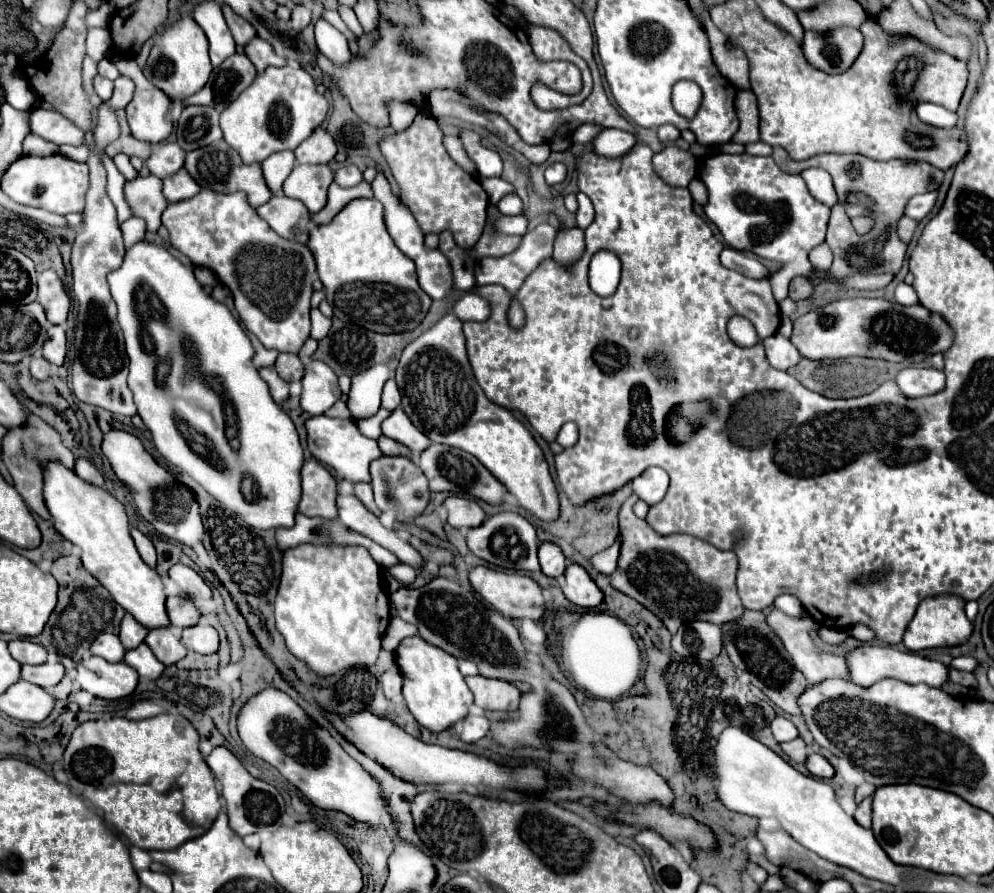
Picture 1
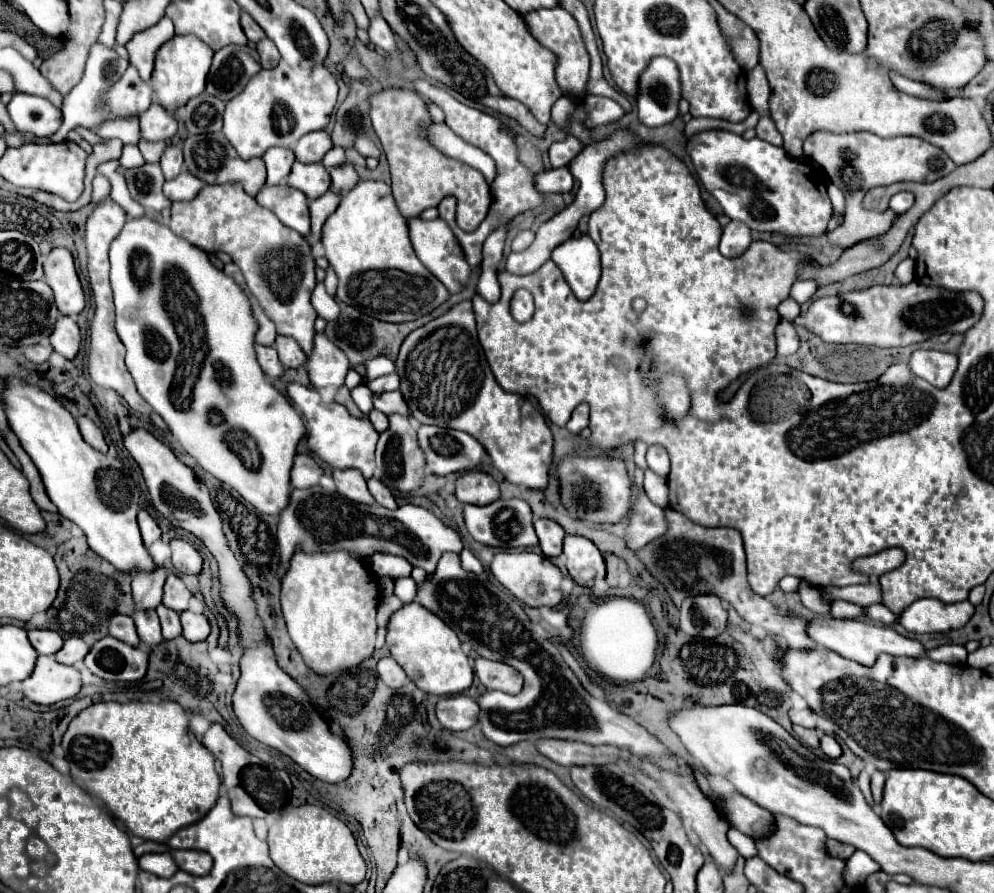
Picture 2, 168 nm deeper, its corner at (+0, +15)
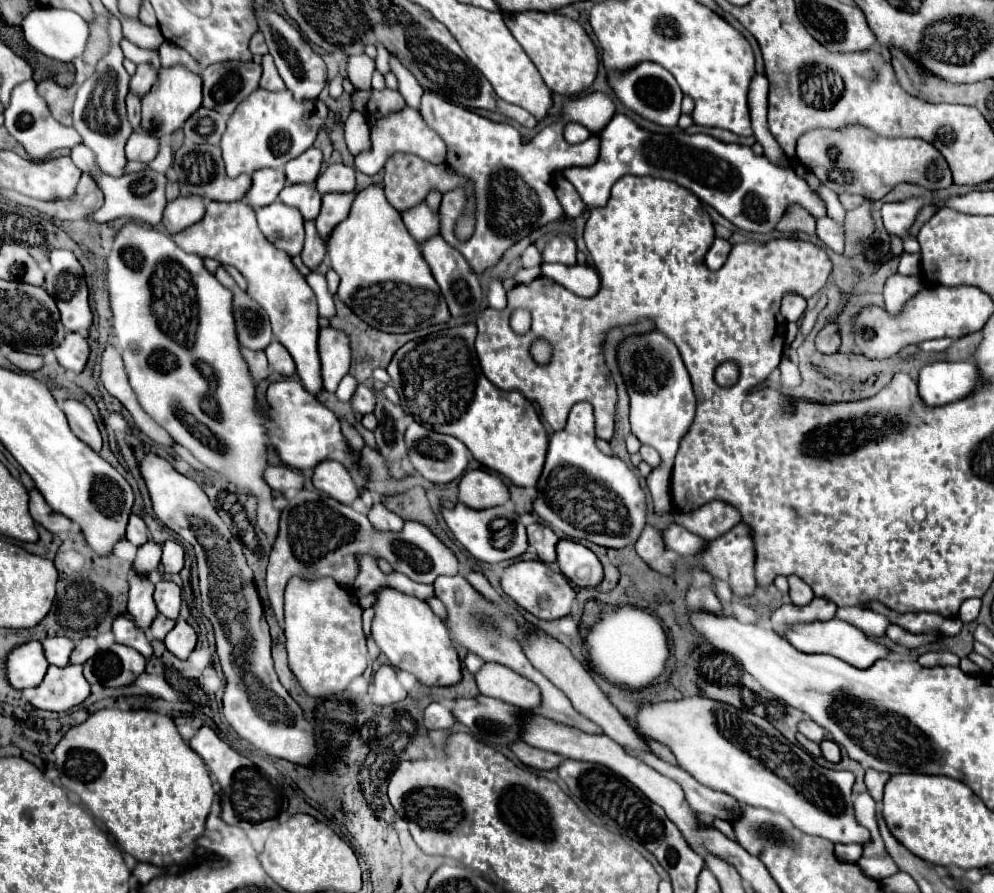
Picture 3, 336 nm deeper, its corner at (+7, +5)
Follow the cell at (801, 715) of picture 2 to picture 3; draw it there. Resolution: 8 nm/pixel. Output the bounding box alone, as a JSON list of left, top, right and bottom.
[798,719,826,743]

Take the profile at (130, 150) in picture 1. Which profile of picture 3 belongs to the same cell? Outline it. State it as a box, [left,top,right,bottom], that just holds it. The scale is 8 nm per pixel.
[2,175,102,221]

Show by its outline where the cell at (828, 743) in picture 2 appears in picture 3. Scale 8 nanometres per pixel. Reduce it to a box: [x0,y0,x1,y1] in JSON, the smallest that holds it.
[820,739,840,763]

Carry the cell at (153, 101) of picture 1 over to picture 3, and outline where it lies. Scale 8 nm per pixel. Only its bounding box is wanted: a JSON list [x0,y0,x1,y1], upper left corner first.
[126,133,158,163]

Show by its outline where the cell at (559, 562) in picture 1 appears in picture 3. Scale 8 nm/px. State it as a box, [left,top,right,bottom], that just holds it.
[528,523,558,563]

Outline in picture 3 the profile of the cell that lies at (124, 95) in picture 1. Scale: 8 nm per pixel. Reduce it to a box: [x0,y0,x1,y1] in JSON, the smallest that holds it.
[120,39,160,67]

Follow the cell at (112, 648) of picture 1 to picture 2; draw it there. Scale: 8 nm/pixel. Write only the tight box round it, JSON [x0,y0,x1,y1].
[109,615,141,647]

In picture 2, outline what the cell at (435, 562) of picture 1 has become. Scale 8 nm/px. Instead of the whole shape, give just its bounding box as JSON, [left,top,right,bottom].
[277,489,463,577]

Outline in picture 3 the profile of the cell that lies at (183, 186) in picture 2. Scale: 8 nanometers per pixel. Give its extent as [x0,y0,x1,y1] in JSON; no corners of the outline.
[164,197,204,235]

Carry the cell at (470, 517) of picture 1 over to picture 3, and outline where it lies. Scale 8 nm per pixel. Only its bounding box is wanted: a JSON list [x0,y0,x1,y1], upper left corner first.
[458,469,510,509]

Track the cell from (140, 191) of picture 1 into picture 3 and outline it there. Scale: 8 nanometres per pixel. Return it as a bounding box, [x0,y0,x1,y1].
[70,145,166,225]

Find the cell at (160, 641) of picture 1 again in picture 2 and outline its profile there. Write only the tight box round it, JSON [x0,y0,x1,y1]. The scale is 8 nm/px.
[157,605,181,641]

